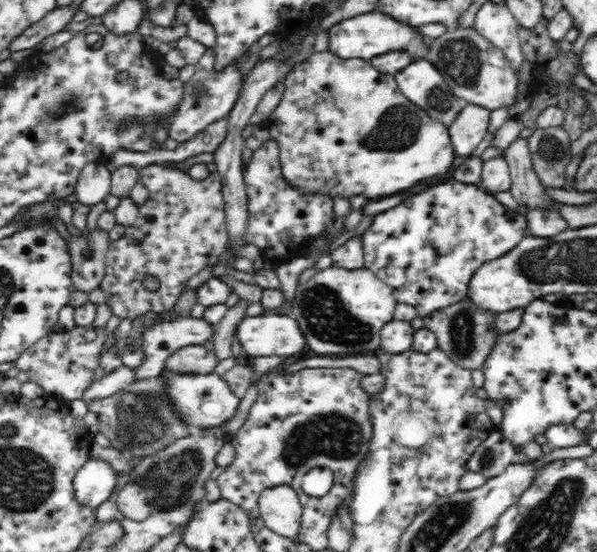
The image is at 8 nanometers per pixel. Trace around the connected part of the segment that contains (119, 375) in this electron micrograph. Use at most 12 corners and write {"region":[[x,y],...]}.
{"region":[[122,365],[92,382],[81,398],[88,406],[128,389],[134,369]]}

